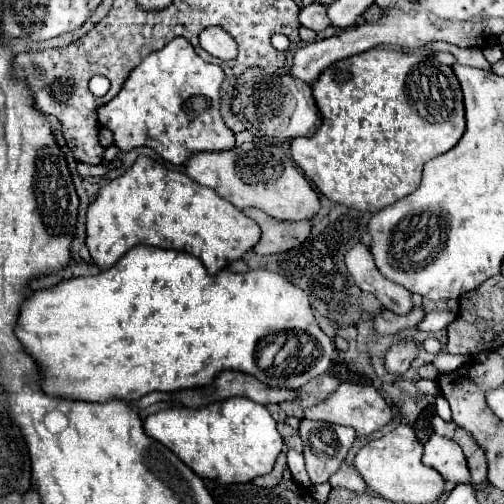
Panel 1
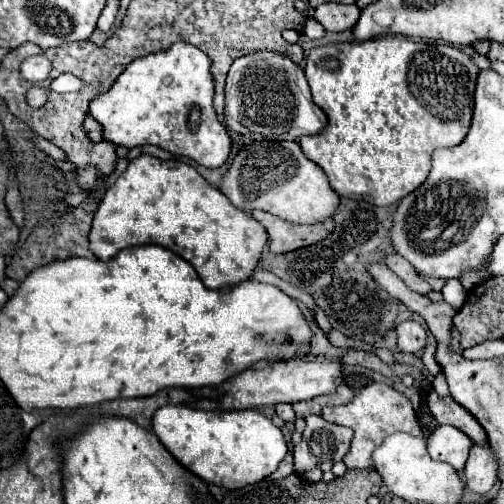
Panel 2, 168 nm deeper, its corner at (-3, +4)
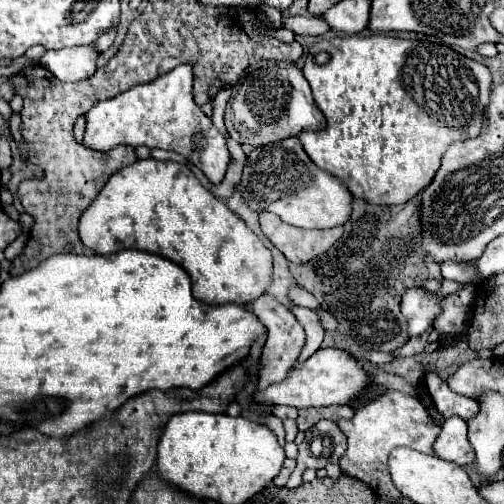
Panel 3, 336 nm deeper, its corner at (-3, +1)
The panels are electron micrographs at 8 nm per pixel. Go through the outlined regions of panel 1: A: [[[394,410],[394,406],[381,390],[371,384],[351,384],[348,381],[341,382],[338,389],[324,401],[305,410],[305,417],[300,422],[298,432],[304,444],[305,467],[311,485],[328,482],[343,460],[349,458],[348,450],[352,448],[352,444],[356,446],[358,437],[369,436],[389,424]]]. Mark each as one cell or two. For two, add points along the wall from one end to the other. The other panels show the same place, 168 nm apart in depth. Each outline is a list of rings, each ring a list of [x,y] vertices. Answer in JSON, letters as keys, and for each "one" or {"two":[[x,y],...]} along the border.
{"A":{"two":[[304,417],[347,425],[355,431],[357,437]]}}

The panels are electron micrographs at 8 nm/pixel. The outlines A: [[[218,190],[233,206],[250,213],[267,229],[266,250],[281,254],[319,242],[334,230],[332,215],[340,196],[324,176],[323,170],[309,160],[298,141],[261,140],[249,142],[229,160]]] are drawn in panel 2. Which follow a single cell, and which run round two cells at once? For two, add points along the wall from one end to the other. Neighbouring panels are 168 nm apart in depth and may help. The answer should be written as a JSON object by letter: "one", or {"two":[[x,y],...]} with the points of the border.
{"A":{"two":[[250,213],[253,209],[259,208],[297,223],[313,223],[331,217]]}}

